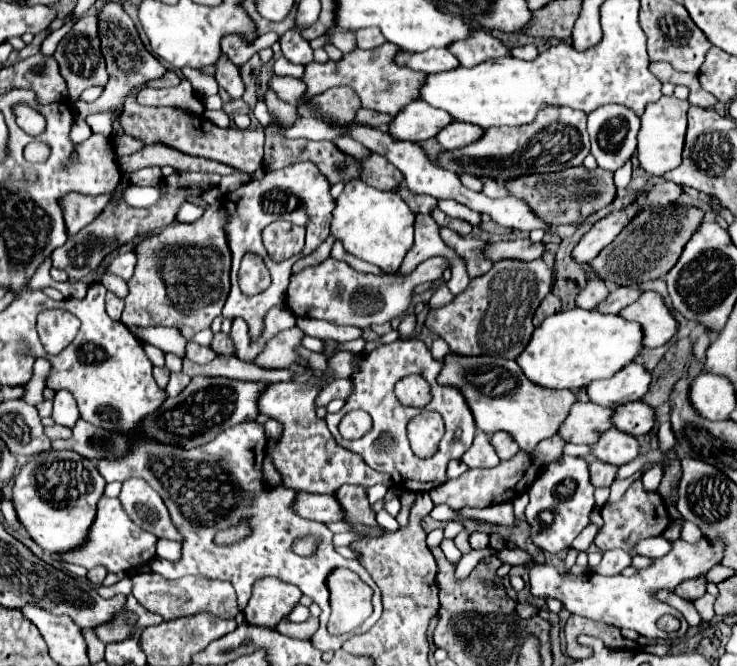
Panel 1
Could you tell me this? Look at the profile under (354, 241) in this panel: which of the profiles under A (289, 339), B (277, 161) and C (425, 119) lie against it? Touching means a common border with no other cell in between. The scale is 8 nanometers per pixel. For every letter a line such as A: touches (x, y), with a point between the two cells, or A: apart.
A: apart
B: touches (352, 180)
C: apart

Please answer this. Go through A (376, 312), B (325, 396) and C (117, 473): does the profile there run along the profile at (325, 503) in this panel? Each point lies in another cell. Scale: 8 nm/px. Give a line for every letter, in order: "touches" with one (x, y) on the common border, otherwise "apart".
A: apart
B: apart
C: touches (301, 515)

